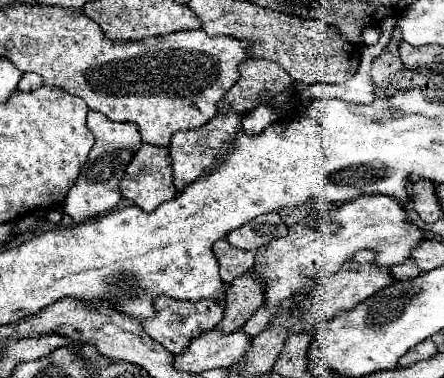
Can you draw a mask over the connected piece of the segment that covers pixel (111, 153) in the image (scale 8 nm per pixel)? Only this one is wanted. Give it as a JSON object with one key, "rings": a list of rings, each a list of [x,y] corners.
{"rings":[[[88,111],[88,129],[94,133],[94,147],[88,155],[86,165],[82,167],[74,187],[70,187],[66,199],[64,199],[64,212],[72,217],[74,223],[86,223],[88,219],[94,219],[96,215],[104,215],[106,211],[114,209],[122,195],[118,189],[118,183],[124,175],[126,165],[134,157],[136,149],[140,149],[140,133],[138,127],[132,123],[114,123],[106,119],[98,111]]]}

